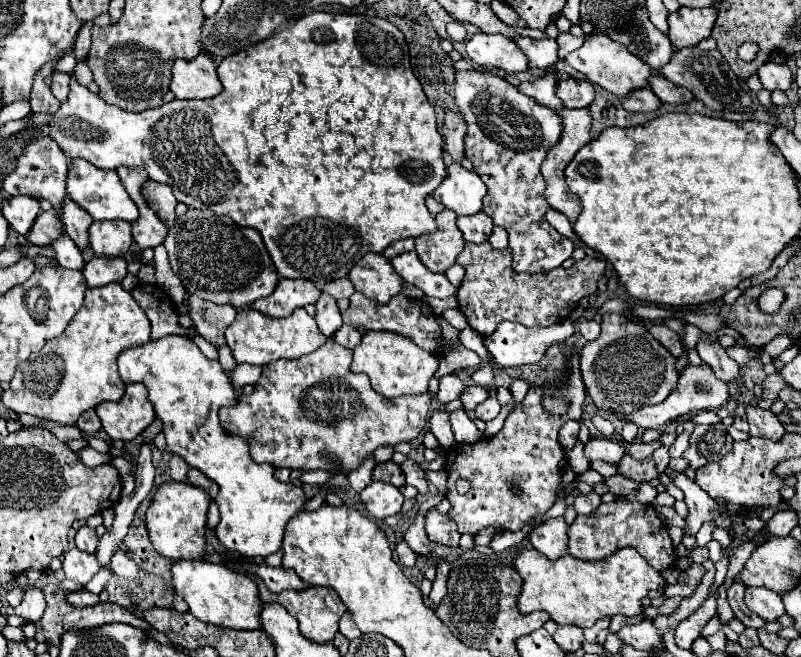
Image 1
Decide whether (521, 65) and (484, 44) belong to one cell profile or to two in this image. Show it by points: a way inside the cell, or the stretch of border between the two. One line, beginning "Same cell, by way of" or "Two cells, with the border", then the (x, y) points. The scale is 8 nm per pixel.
Same cell, by way of (491, 51)

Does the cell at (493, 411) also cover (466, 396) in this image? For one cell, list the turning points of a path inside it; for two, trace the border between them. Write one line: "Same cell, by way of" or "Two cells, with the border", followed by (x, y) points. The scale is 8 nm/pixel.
Two cells, with the border (474, 411), (475, 407), (477, 407), (479, 403), (482, 403), (483, 401), (485, 401), (485, 399), (488, 399), (489, 397)

